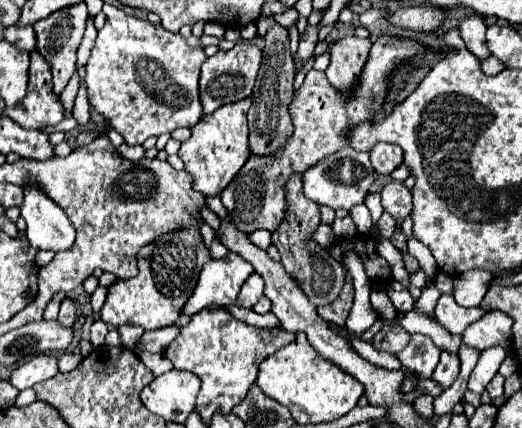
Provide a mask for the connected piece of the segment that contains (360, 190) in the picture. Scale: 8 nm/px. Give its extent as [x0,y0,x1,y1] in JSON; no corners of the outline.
[302,147,376,209]

